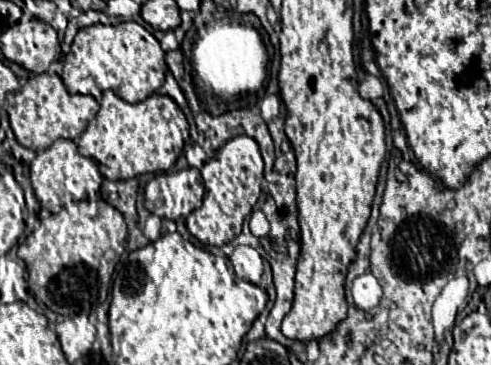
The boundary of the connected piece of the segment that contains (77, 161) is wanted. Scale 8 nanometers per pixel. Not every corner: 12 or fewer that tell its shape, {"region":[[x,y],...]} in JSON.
{"region":[[58,139],[38,150],[30,182],[58,214],[99,200],[102,174],[78,146]]}

